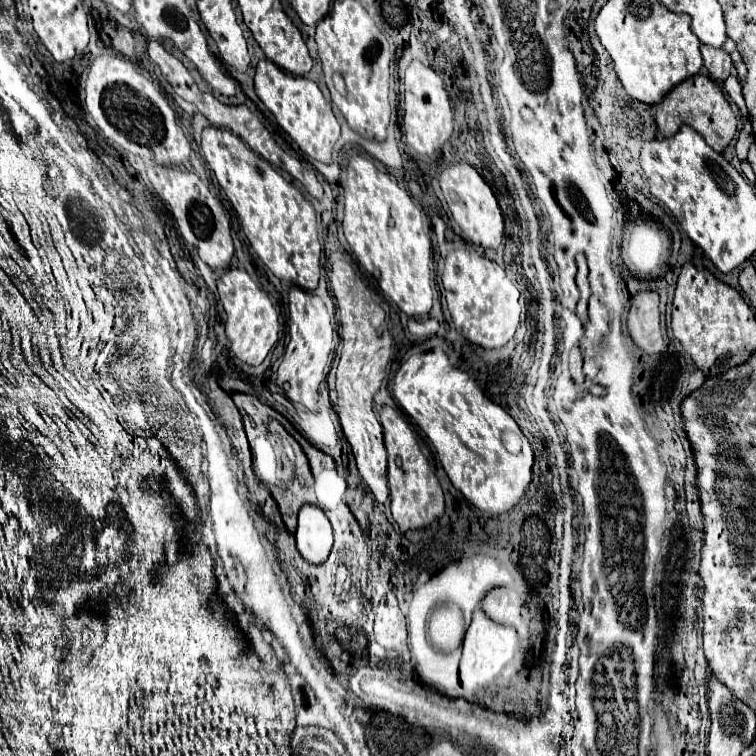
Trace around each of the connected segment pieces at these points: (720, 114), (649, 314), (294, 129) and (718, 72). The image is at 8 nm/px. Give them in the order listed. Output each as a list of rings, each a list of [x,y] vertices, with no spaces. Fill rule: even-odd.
[[[697,74],[675,86],[673,92],[669,92],[667,98],[655,106],[655,122],[659,132],[667,138],[673,136],[683,124],[687,124],[693,130],[697,130],[715,152],[723,152],[737,132],[737,118],[729,102],[725,100],[721,88],[715,82],[711,82],[705,74]]]
[[[637,292],[631,300],[627,314],[627,330],[635,346],[647,354],[665,352],[667,344],[661,336],[659,318],[659,294],[657,292]]]
[[[261,60],[255,72],[255,92],[275,116],[277,124],[297,142],[303,154],[323,164],[331,164],[331,150],[339,138],[339,122],[331,110],[331,104],[323,98],[319,86],[313,80],[287,74],[271,60]]]
[[[705,44],[701,46],[701,54],[703,54],[703,62],[709,76],[721,84],[731,74],[731,68],[733,68],[731,56],[723,48],[713,48]]]

